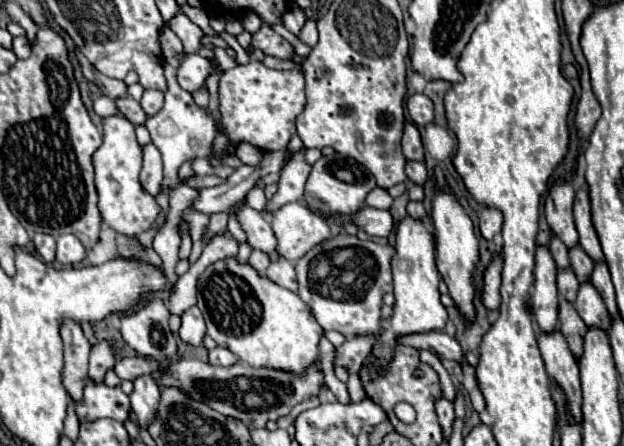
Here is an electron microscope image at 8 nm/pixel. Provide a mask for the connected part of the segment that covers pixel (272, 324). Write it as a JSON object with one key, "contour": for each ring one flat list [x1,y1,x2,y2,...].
{"contour":[[227,257,209,265,197,279,197,307,205,317,207,335,213,337,217,345,233,351,251,367,267,367,303,375,311,365,319,361,319,339,325,335,325,329,321,329,313,311,305,301,301,301,297,293,275,285,267,275,261,275,249,263,241,265,235,257]]}

